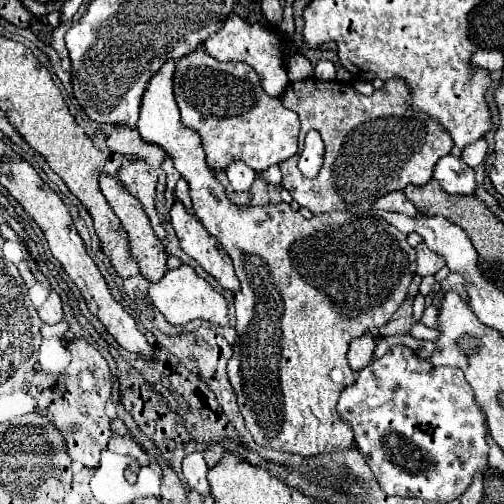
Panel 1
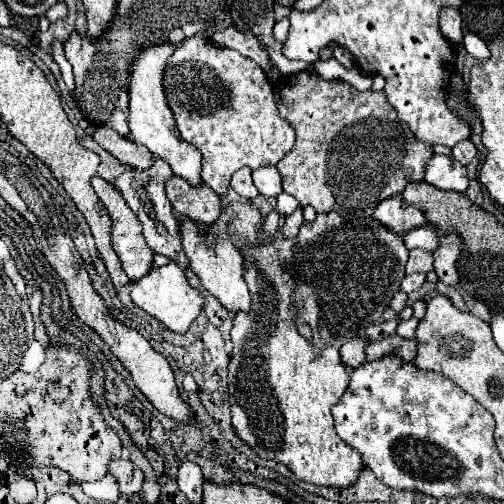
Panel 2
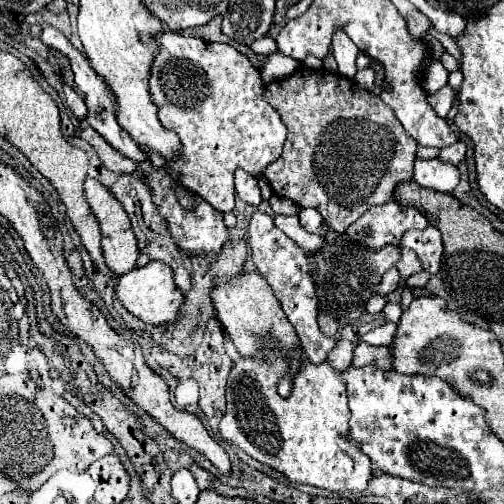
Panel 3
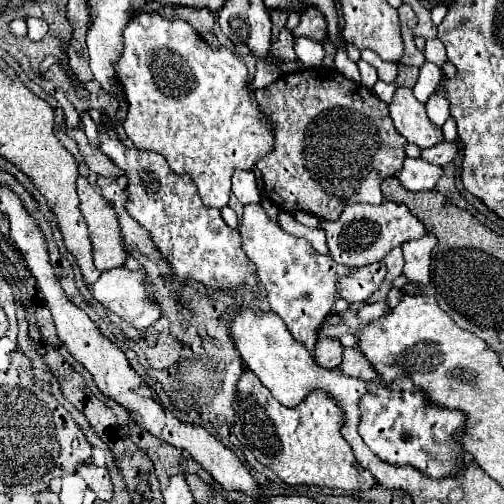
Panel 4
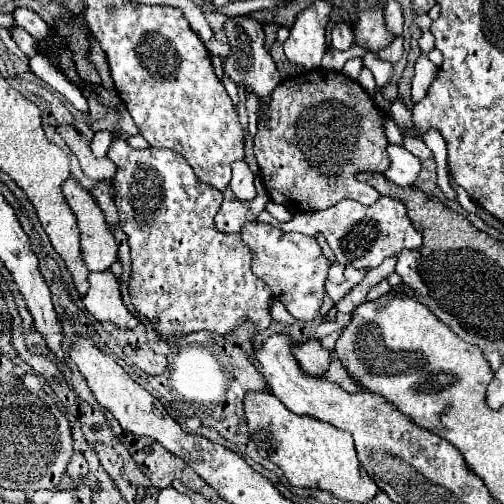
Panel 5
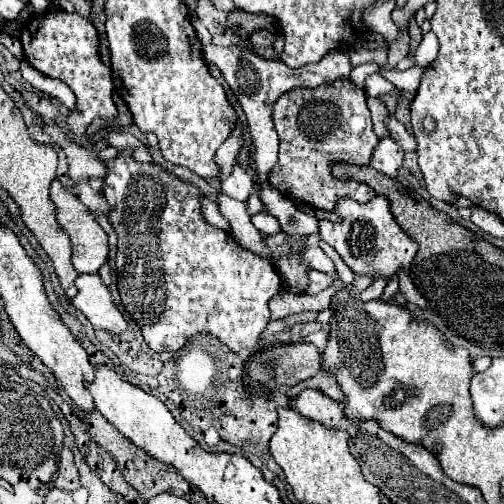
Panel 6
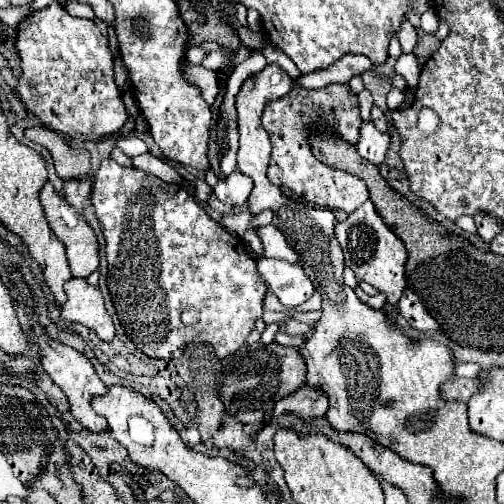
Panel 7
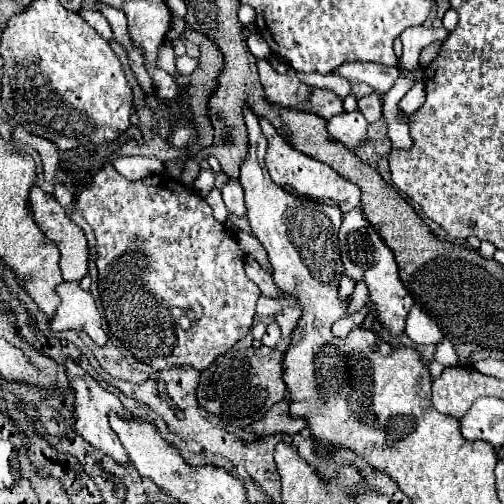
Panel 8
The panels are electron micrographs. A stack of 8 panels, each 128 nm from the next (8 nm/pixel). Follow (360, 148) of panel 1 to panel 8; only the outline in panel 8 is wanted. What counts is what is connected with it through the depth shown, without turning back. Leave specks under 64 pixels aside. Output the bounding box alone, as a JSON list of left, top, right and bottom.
[258,60,360,214]

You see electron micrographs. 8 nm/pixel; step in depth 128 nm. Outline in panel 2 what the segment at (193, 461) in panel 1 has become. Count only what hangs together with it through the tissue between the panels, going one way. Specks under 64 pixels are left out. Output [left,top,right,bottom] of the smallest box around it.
[178,460,204,502]

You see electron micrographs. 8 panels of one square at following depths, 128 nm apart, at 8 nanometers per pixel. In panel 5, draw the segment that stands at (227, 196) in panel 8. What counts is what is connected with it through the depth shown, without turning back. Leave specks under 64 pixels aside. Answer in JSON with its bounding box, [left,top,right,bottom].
[230,162,256,200]

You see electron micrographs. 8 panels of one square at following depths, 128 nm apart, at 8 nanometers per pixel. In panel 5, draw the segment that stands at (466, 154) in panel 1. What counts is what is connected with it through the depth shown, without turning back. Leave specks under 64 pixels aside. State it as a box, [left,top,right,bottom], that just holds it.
[404,138,434,160]

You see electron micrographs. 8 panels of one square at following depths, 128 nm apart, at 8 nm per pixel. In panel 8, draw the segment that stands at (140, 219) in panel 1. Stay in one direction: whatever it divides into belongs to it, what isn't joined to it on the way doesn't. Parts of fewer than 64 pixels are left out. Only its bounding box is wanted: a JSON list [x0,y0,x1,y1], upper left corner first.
[30,186,88,280]

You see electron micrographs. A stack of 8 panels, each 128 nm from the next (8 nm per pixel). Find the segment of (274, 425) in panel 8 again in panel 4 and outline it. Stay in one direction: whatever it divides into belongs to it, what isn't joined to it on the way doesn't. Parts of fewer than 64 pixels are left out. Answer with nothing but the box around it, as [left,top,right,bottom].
[340,348,378,380]

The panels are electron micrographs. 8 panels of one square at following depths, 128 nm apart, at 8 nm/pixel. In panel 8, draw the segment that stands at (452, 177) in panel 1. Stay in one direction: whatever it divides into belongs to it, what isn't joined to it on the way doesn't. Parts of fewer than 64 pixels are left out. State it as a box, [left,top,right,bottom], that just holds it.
[328,110,368,150]

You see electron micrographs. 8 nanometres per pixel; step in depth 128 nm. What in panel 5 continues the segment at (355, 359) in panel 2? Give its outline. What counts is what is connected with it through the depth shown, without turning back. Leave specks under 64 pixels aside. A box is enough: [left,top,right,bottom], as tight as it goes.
[296,340,332,376]

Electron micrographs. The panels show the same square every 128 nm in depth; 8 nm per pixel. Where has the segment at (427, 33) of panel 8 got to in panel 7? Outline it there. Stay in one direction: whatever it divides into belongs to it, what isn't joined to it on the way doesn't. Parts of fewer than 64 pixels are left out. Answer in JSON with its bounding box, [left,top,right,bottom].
[396,20,416,52]

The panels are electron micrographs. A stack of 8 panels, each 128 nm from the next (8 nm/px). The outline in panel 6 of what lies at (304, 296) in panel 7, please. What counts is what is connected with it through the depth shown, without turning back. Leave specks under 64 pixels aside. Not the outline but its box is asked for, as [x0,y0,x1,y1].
[308,270,336,294]

